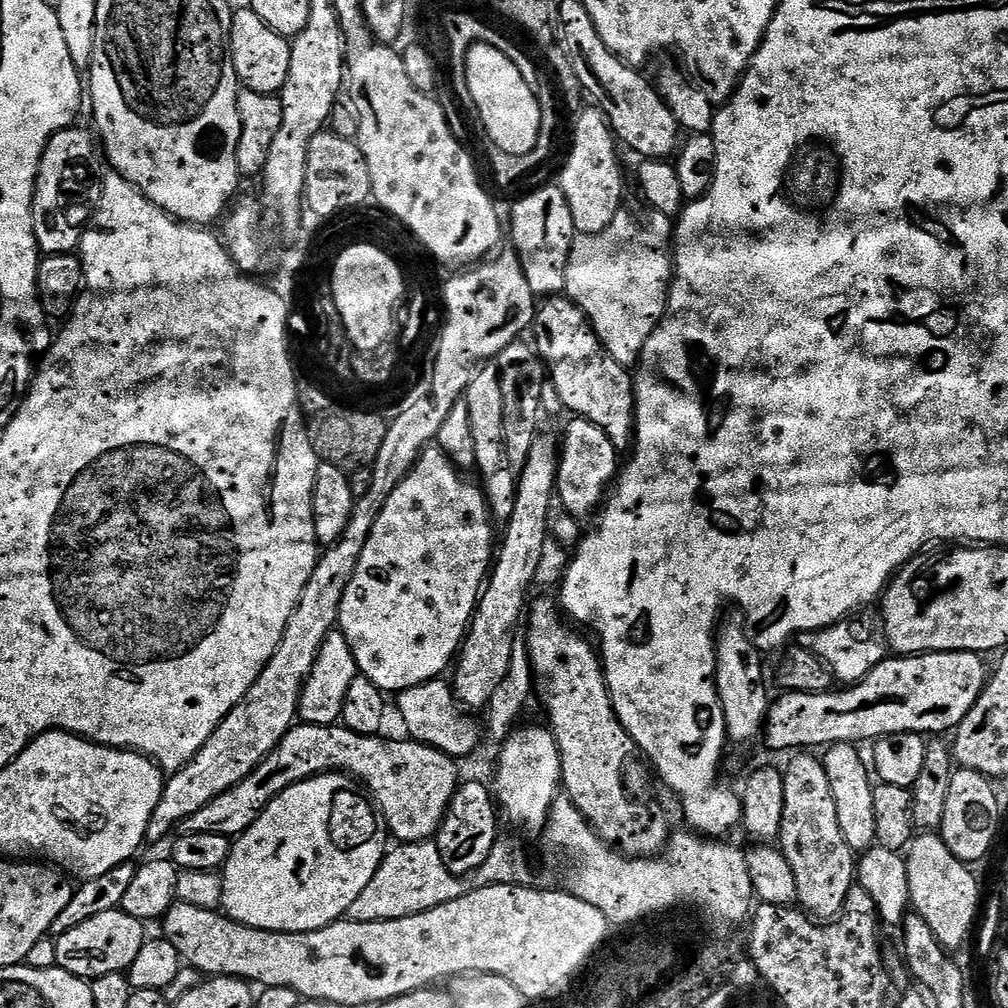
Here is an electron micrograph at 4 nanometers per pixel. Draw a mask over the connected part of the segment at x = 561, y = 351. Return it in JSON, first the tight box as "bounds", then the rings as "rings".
{"bounds":[534,295,636,450],"rings":[[[567,295],[549,296],[536,309],[534,347],[546,365],[556,396],[579,419],[602,426],[618,450],[629,447],[636,430],[634,376],[600,344],[592,323]]]}

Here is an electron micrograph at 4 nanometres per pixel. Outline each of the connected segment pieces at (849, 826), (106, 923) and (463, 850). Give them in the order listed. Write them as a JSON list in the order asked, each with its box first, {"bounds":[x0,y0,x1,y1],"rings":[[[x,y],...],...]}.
[{"bounds":[822,744,876,854],"rings":[[[833,744],[822,756],[826,778],[830,778],[830,794],[834,794],[834,806],[838,810],[838,826],[842,826],[842,838],[846,838],[846,842],[856,854],[863,854],[876,844],[872,793],[874,780],[865,757],[864,760],[860,757],[860,751],[854,744]]]},{"bounds":[55,910,144,982],"rings":[[[119,910],[94,914],[94,918],[86,918],[82,926],[74,926],[74,930],[66,930],[66,934],[55,937],[56,967],[89,982],[102,974],[127,973],[134,958],[144,949],[144,928],[138,918],[130,918],[130,914]]]},{"bounds":[434,779,498,876],"rings":[[[465,779],[456,789],[434,840],[443,864],[451,873],[456,876],[475,874],[484,865],[486,858],[490,858],[498,839],[496,812],[498,816],[498,804],[489,785],[487,788],[480,780]]]}]

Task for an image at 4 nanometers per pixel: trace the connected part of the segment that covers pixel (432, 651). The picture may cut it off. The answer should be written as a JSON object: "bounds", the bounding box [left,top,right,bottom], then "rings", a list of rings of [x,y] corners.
{"bounds":[338,446,494,694],"rings":[[[439,446],[425,448],[420,460],[410,470],[407,478],[401,482],[390,494],[382,514],[378,514],[378,522],[374,522],[370,538],[360,555],[360,561],[356,567],[356,573],[352,581],[346,586],[342,606],[340,607],[340,618],[338,621],[339,631],[344,633],[346,642],[356,659],[357,669],[368,680],[374,681],[380,691],[385,694],[399,694],[410,686],[424,684],[428,680],[435,680],[445,675],[444,671],[457,659],[458,653],[467,637],[472,617],[476,614],[476,606],[480,602],[482,589],[490,575],[490,569],[494,563],[494,544],[492,548],[492,526],[494,519],[488,508],[488,499],[479,483],[471,484],[462,475],[460,469],[456,468],[448,459],[446,453]]]}

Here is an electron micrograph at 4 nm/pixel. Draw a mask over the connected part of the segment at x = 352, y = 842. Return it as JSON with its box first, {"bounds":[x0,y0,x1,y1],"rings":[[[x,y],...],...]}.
{"bounds":[222,772,386,932],"rings":[[[326,772],[319,778],[303,780],[294,788],[287,788],[280,796],[274,797],[271,804],[264,807],[263,814],[254,822],[254,826],[250,826],[250,830],[246,830],[241,836],[235,837],[228,861],[222,867],[223,915],[240,924],[246,924],[250,928],[261,928],[267,932],[313,932],[334,923],[337,918],[345,915],[346,910],[351,909],[352,901],[357,900],[362,890],[366,890],[366,886],[374,878],[376,867],[384,861],[386,855],[386,847],[384,848],[386,825],[383,819],[378,818],[378,809],[375,803],[370,802],[367,795],[360,796],[361,789],[359,787],[352,788],[351,783],[353,784],[351,779],[345,778],[339,772]]]}

